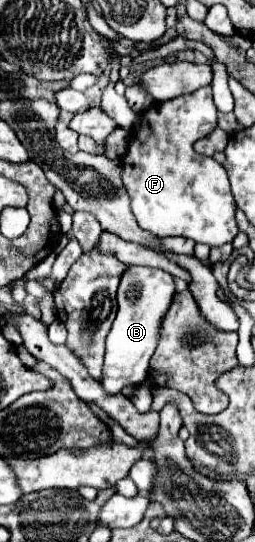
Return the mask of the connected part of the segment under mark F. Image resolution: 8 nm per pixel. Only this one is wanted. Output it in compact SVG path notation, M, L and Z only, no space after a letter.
M210 87L152 105L142 113L138 129L130 135L128 151L122 159L122 183L126 185L132 211L142 229L158 237L188 237L210 247L232 243L238 225L234 221L236 203L230 195L226 169L212 157L198 155L192 147L216 127L216 107Z

